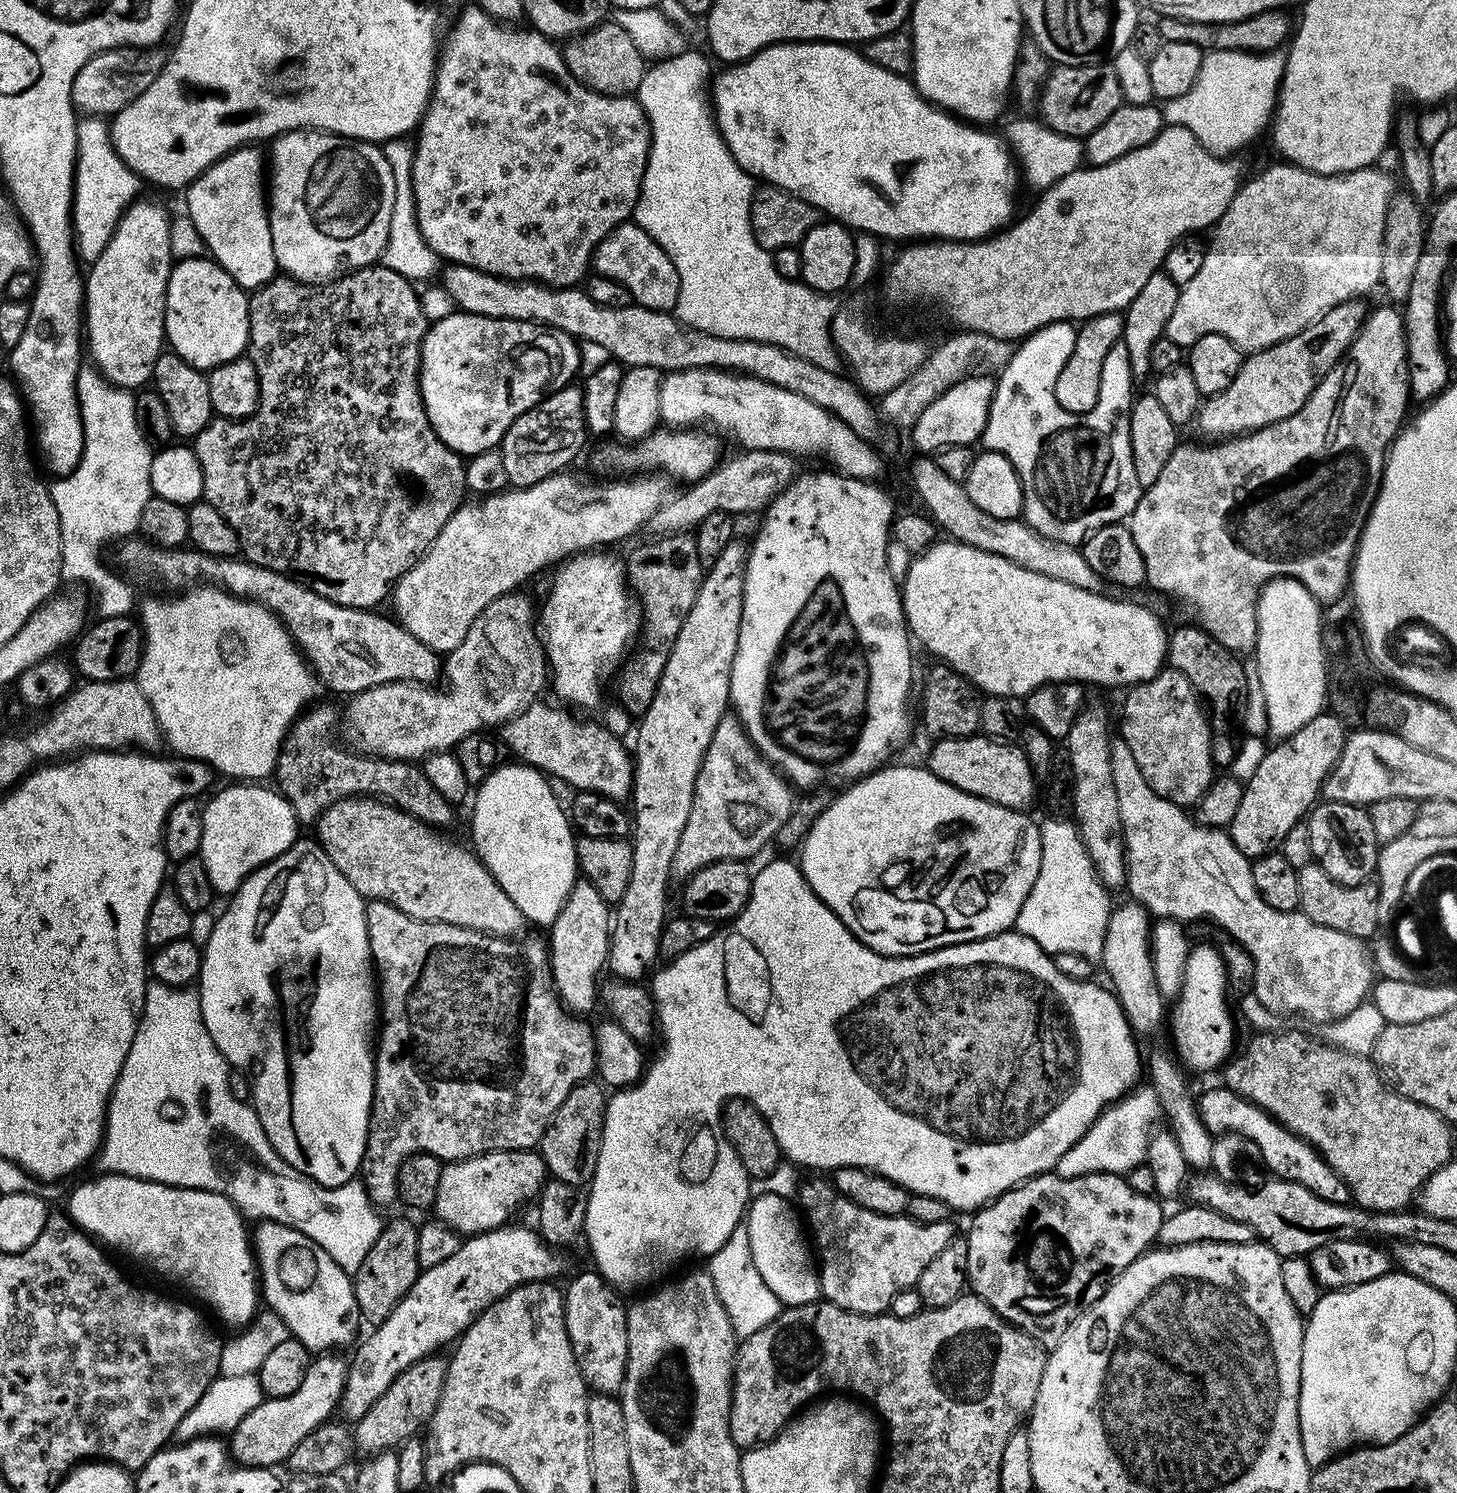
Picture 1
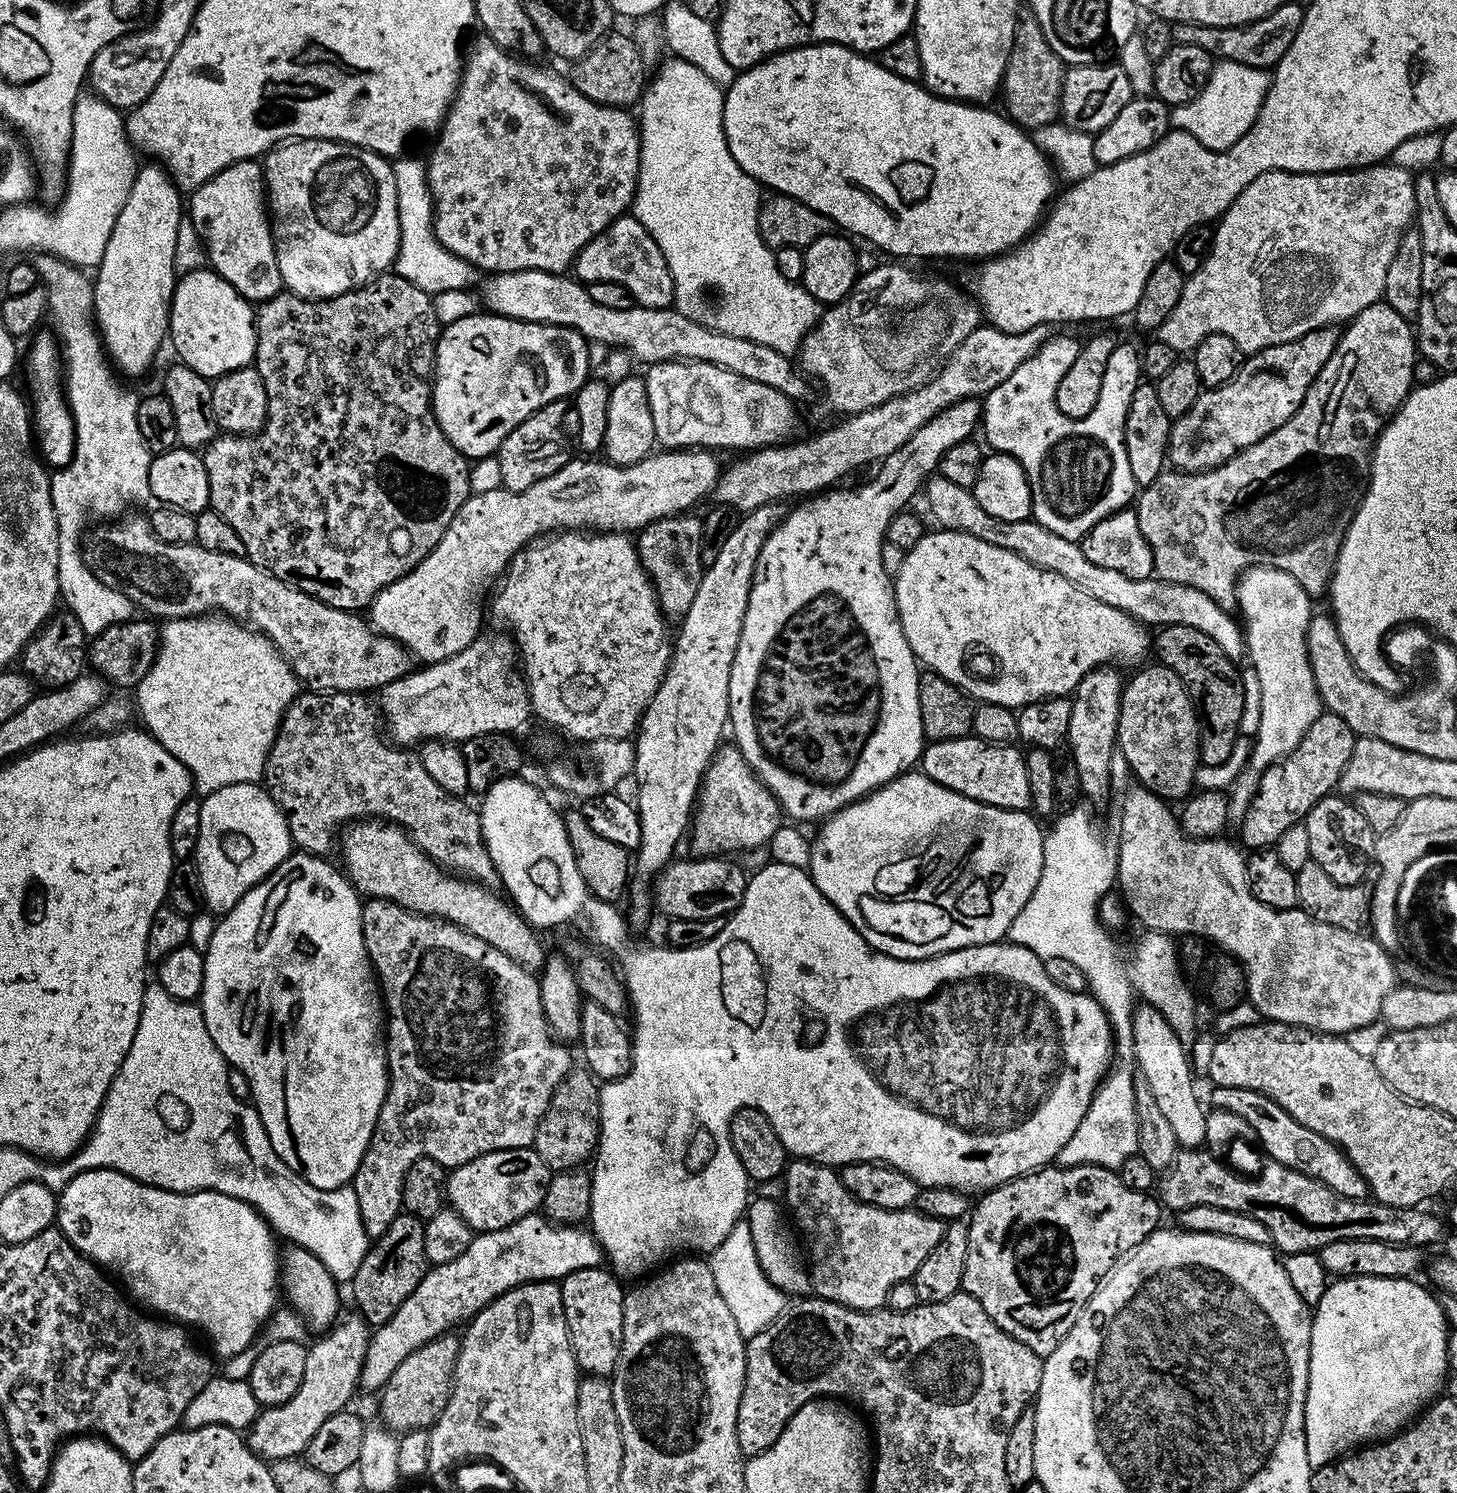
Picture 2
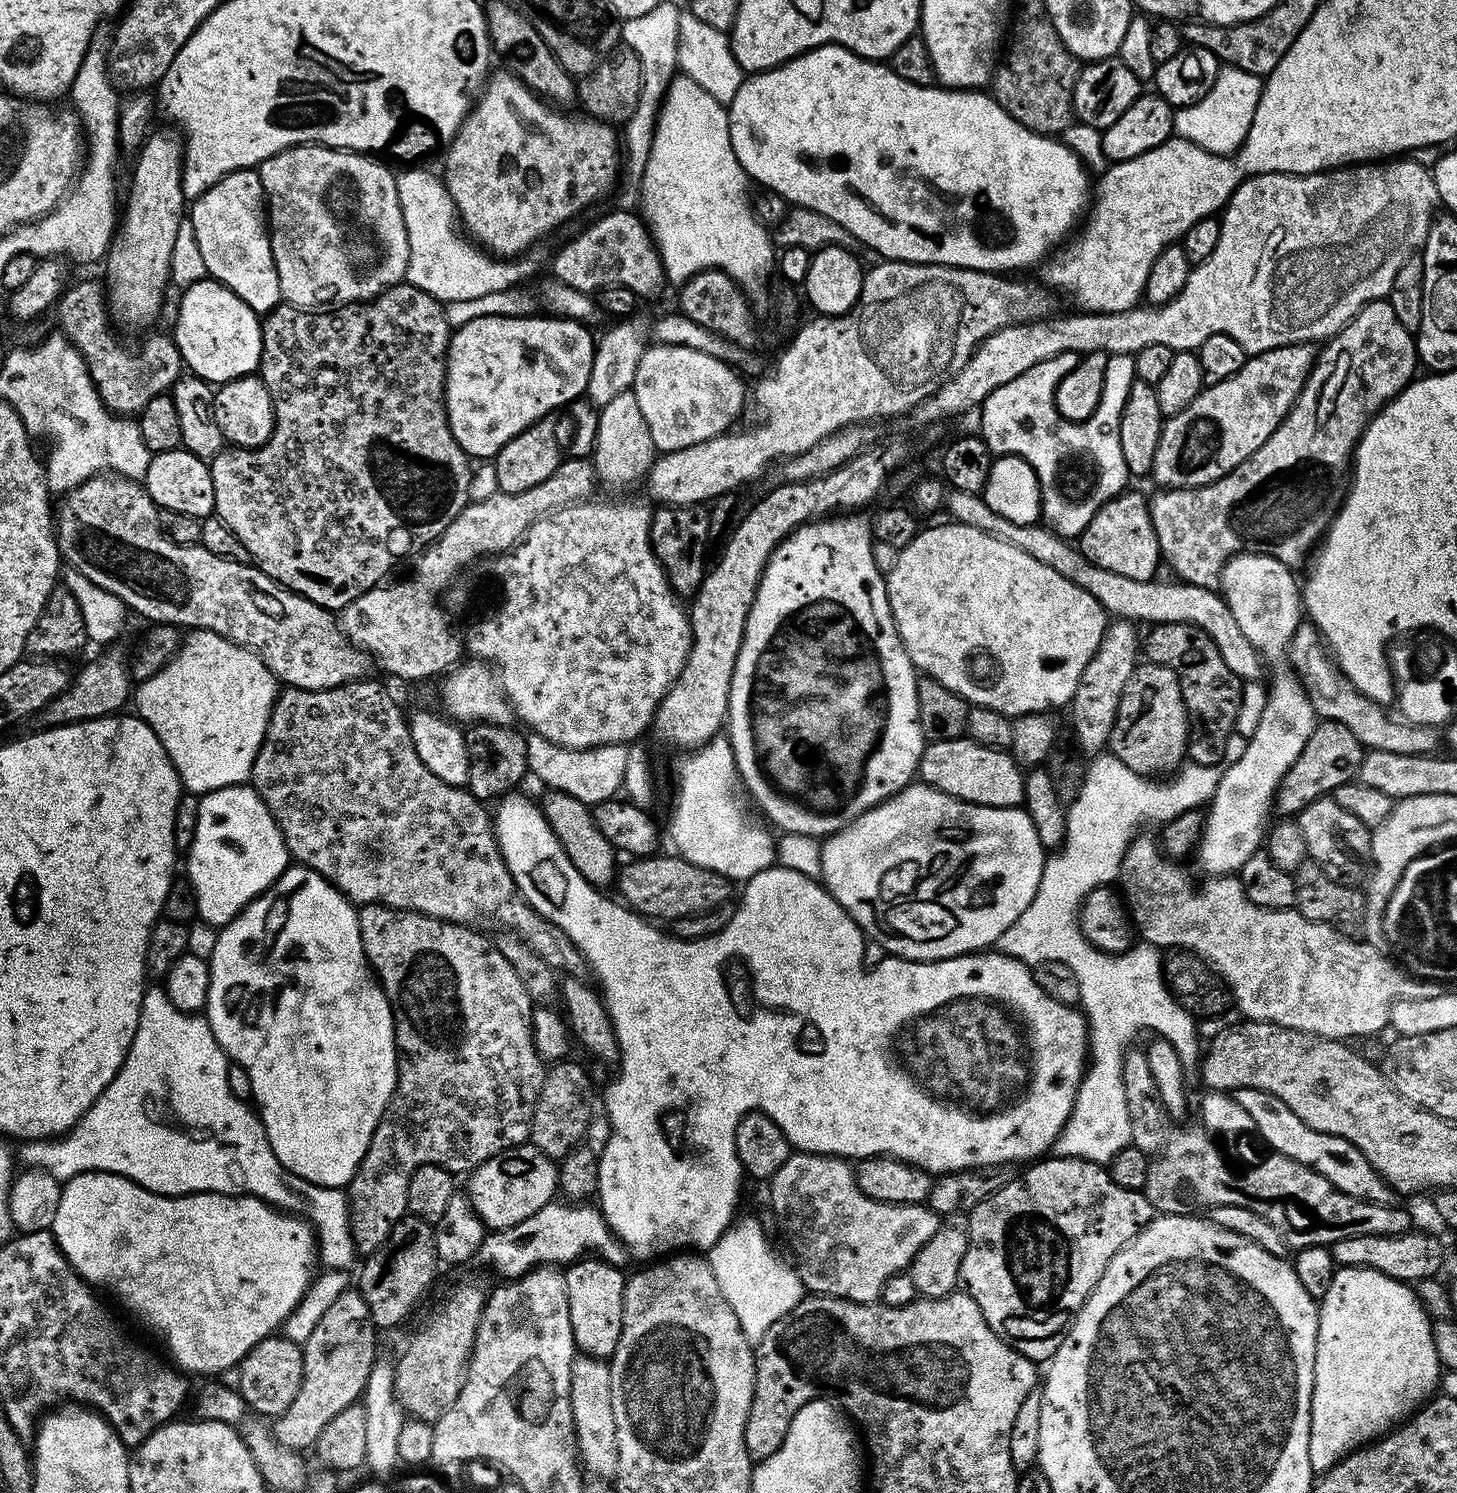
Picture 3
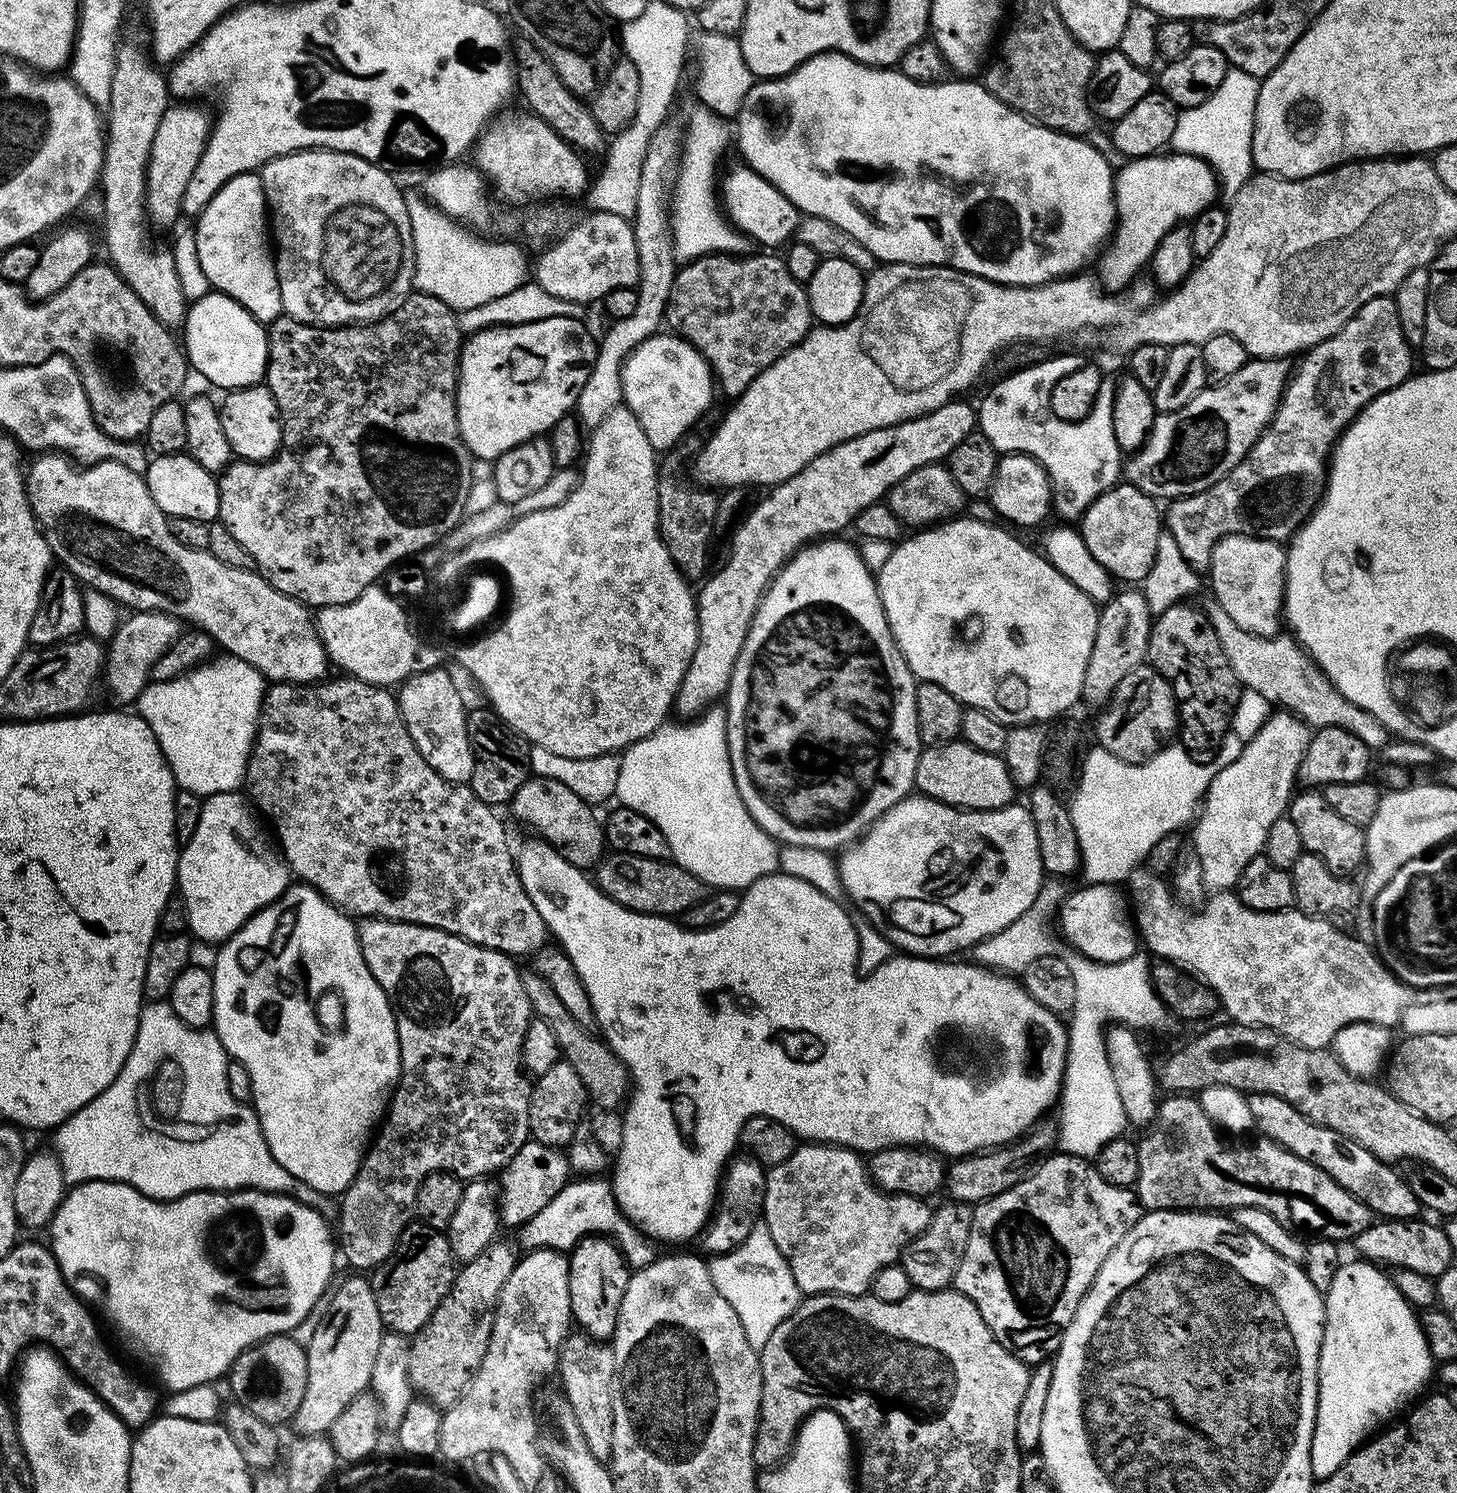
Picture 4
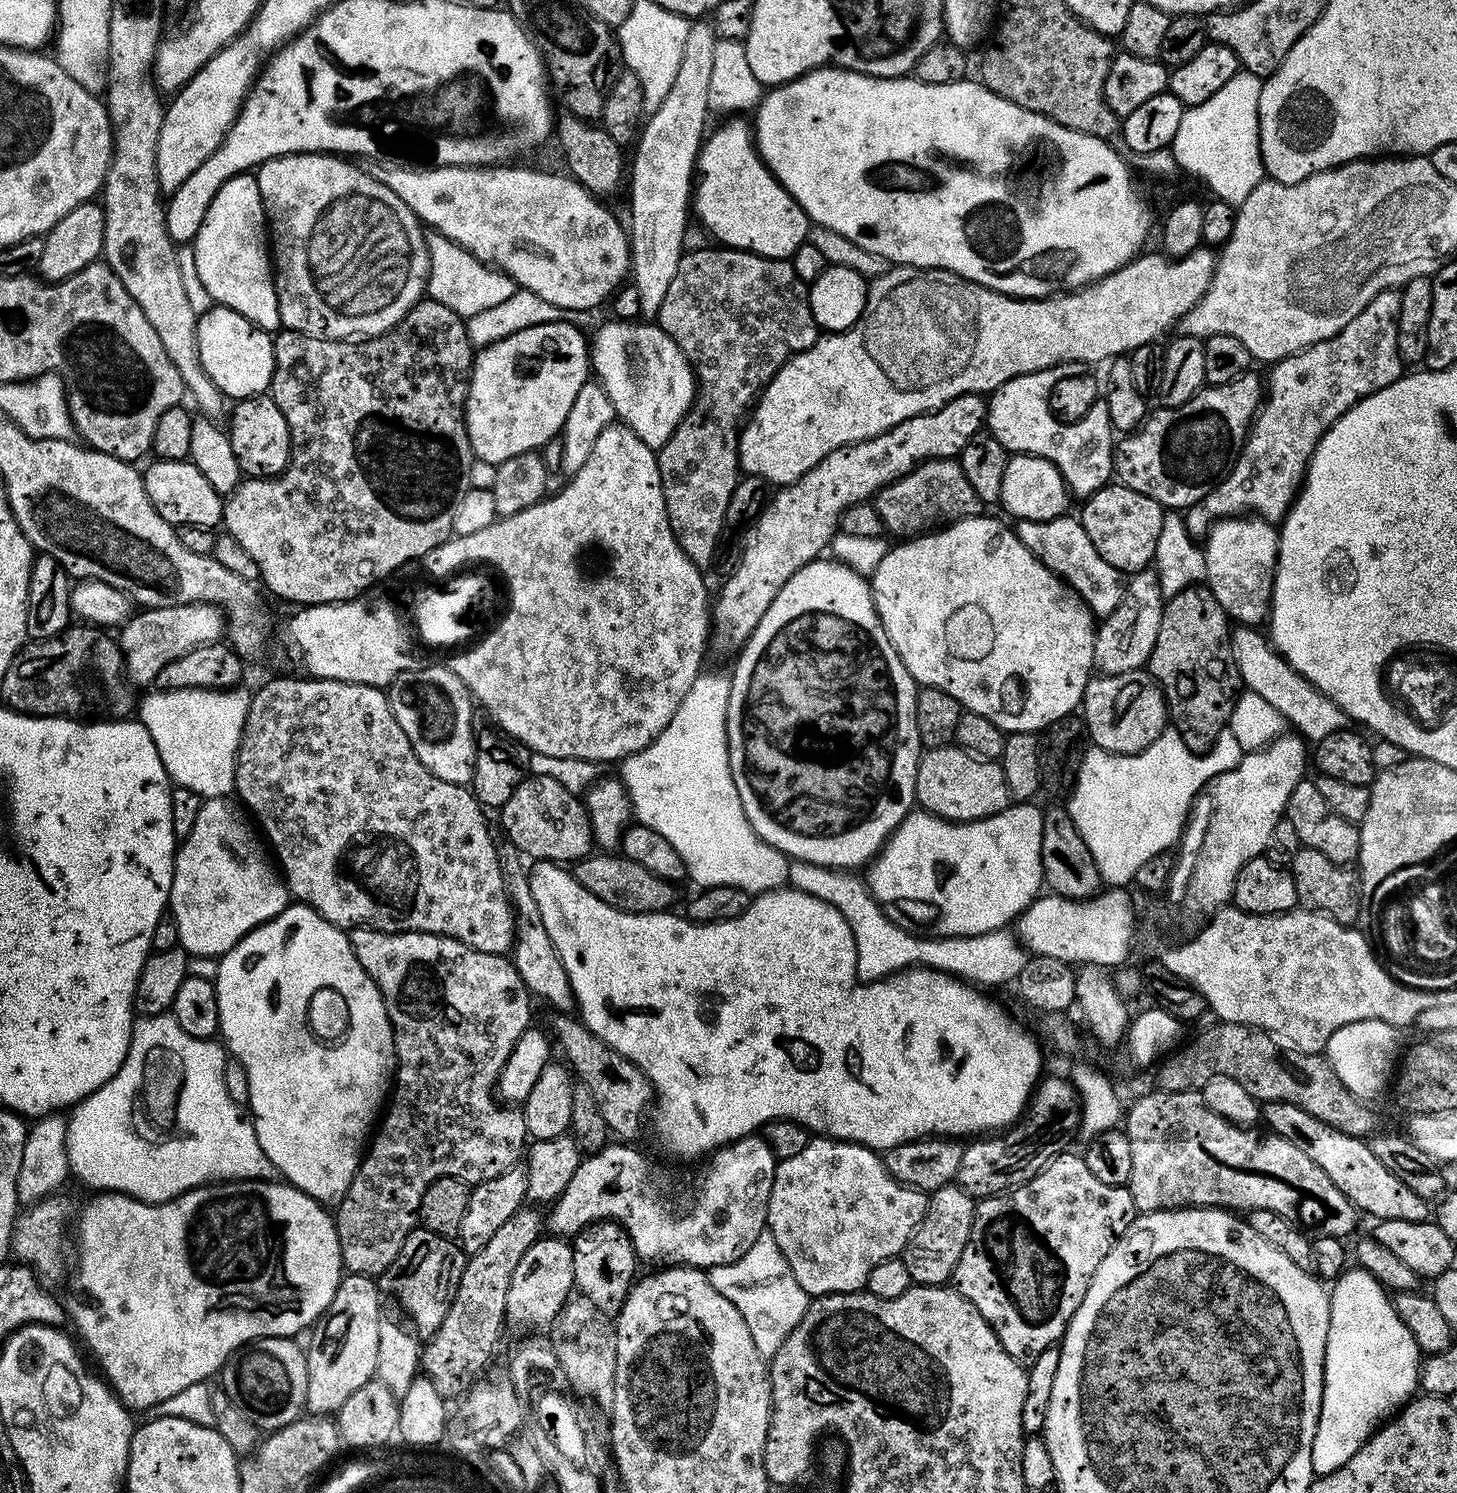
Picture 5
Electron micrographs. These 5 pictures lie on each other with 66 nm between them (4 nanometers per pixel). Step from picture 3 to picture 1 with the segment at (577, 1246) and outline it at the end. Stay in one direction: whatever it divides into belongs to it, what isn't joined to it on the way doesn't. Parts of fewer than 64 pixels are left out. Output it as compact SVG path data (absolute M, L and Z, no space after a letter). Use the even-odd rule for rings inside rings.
M509 1222L492 1232L478 1232L467 1237L446 1262L423 1269L402 1302L394 1306L390 1318L375 1325L369 1331L372 1333L355 1345L356 1353L350 1356L348 1377L338 1405L339 1415L344 1415L341 1417L345 1421L361 1420L366 1410L390 1390L390 1382L394 1382L402 1370L440 1350L443 1344L451 1345L463 1336L493 1300L501 1300L509 1290L522 1284L557 1279L555 1276L564 1268L560 1257L563 1255L545 1242L535 1227L523 1228L516 1223Z

